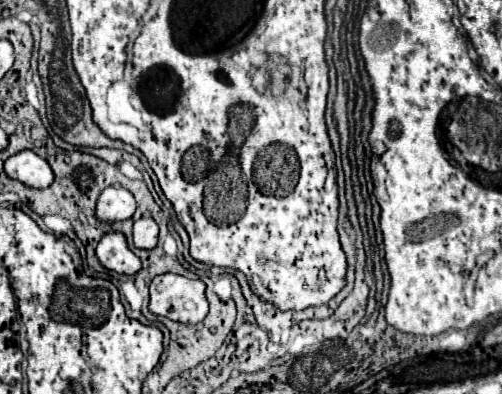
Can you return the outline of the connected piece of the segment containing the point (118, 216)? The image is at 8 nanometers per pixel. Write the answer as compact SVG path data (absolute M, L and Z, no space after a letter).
M110 185L102 191L102 195L98 197L98 205L96 205L96 217L100 221L112 223L112 221L124 221L130 219L136 211L136 201L134 195L120 187L120 185Z

